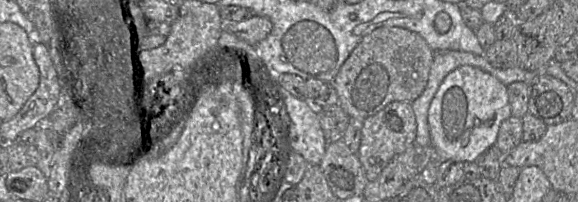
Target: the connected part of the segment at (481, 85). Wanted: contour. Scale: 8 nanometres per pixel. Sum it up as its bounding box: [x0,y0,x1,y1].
[428,65,511,162]

